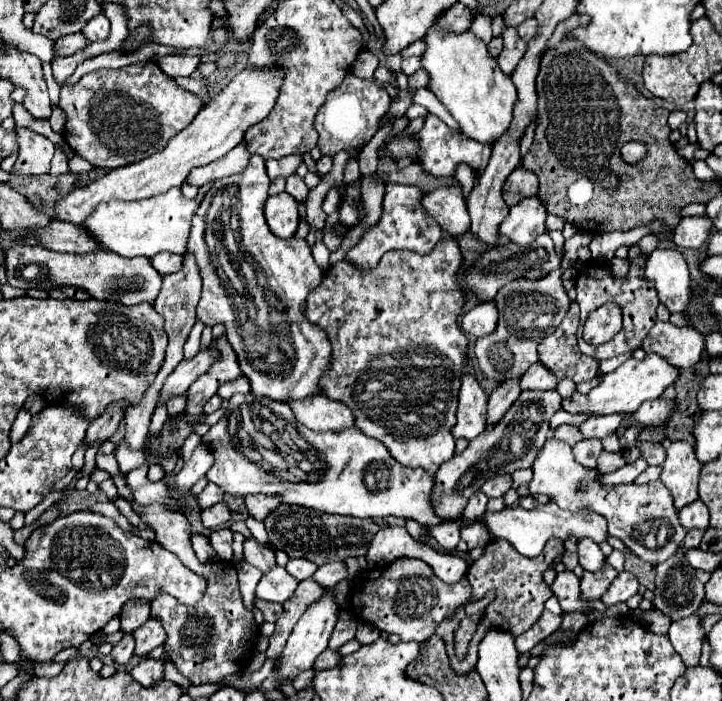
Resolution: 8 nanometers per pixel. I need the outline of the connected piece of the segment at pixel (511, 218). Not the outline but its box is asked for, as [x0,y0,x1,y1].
[500,198,546,246]

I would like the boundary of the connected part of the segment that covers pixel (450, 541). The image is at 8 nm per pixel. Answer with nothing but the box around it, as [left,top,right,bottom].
[432,522,460,550]

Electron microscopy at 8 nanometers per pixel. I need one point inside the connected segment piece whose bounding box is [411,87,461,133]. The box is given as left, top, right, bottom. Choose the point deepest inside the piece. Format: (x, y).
(423, 96)

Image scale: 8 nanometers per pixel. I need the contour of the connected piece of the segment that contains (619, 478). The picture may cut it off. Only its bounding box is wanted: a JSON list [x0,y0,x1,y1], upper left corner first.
[604,456,646,484]

